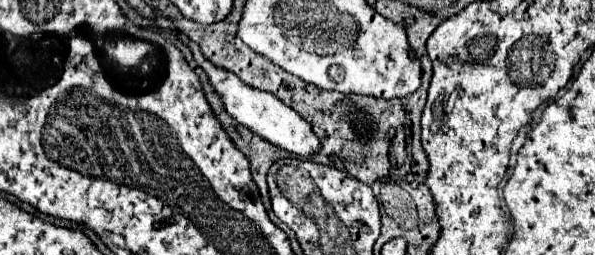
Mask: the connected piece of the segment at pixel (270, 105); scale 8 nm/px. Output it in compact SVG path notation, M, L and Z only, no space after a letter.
M190 41L190 49L192 49L192 55L196 59L196 63L208 73L210 77L210 83L214 85L214 89L218 91L218 95L222 97L224 101L224 107L226 111L238 121L242 123L244 127L248 127L250 131L254 131L256 135L260 135L262 139L270 141L272 145L288 151L288 153L296 153L300 157L312 157L316 155L322 147L320 147L320 141L318 137L314 135L310 123L306 119L302 119L294 109L290 109L288 105L284 105L280 99L276 99L274 95L270 95L268 91L258 91L250 85L246 85L244 81L240 81L234 73L226 71L226 69L220 69L216 65L212 65L200 51L200 47L196 43Z

